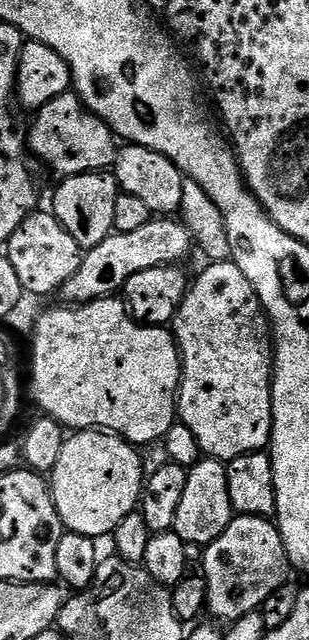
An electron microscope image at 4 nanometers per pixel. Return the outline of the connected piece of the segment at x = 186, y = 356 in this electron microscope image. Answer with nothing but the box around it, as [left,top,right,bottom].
[171,261,275,461]

